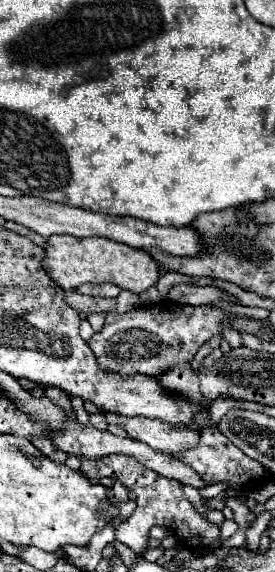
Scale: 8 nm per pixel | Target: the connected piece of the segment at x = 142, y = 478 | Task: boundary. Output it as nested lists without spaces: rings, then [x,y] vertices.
[[[111,454],[105,456],[111,458],[109,466],[113,468],[115,476],[119,478],[119,482],[125,486],[125,490],[135,492],[137,494],[137,508],[135,512],[129,516],[129,524],[119,524],[115,528],[115,540],[123,542],[125,546],[129,546],[135,554],[145,554],[149,550],[149,530],[153,526],[163,526],[167,528],[171,534],[175,534],[179,538],[179,542],[187,548],[197,548],[197,546],[207,546],[209,542],[219,538],[219,528],[213,526],[211,522],[207,522],[205,518],[201,518],[195,508],[189,504],[189,500],[183,494],[183,484],[163,478],[159,474],[155,474],[153,470],[143,468],[137,460],[129,458],[129,456],[121,456],[121,454]]]

